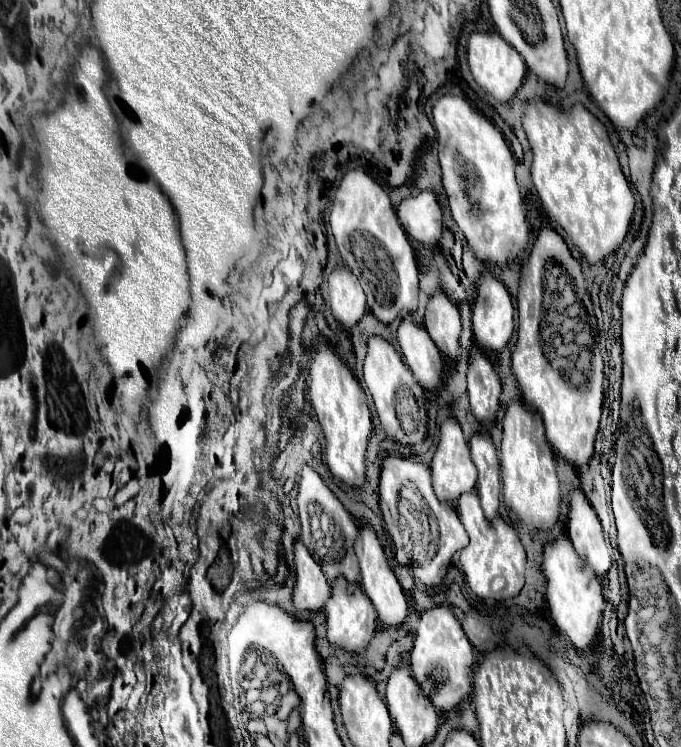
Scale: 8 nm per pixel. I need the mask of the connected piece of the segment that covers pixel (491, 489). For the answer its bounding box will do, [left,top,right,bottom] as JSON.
[470,433,500,521]

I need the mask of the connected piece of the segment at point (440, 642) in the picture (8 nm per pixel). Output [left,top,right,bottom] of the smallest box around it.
[410,607,474,713]

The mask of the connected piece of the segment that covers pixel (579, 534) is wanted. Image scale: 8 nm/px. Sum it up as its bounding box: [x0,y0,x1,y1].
[568,491,612,577]

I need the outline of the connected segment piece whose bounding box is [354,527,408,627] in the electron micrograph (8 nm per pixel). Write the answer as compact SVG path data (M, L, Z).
M360 527L360 533L358 533L358 539L356 539L356 545L354 545L354 551L356 551L356 557L358 557L358 563L360 563L360 575L362 575L362 591L368 595L368 599L372 601L376 613L378 613L378 621L386 627L398 627L404 623L406 615L408 615L408 603L406 603L406 597L404 597L404 591L396 579L396 575L392 573L388 561L386 561L386 555L382 551L382 545L376 537L376 533L368 527Z

